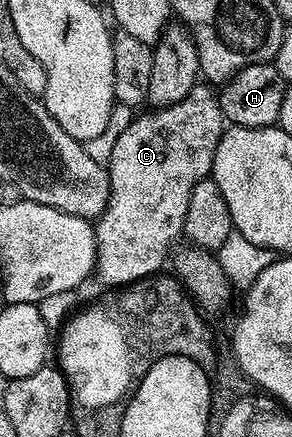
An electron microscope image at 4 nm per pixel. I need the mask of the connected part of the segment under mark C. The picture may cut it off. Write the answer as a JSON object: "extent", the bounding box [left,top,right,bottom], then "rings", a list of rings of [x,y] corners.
{"extent":[94,84,225,287],"rings":[[[196,84],[195,90],[185,99],[167,105],[164,109],[147,111],[136,116],[121,131],[121,139],[113,147],[109,162],[111,175],[111,198],[107,209],[98,218],[95,230],[95,268],[94,276],[99,276],[103,287],[122,287],[139,281],[143,277],[158,274],[163,260],[168,260],[167,248],[175,236],[183,233],[185,211],[189,211],[189,195],[199,181],[212,176],[211,168],[215,162],[217,143],[223,137],[225,118],[214,88],[206,84]]]}

